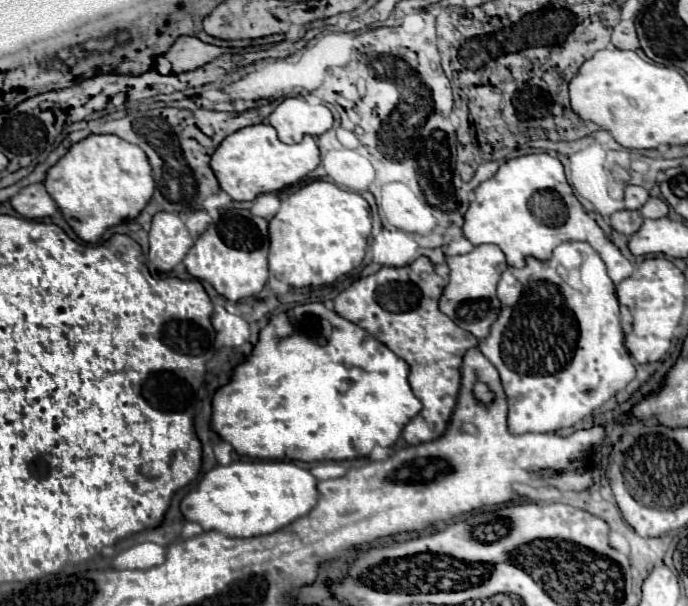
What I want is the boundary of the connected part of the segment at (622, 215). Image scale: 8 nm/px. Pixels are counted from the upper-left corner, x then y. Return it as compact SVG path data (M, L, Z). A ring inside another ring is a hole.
M620 210L610 216L610 226L620 234L634 234L642 226L642 218L636 210Z

